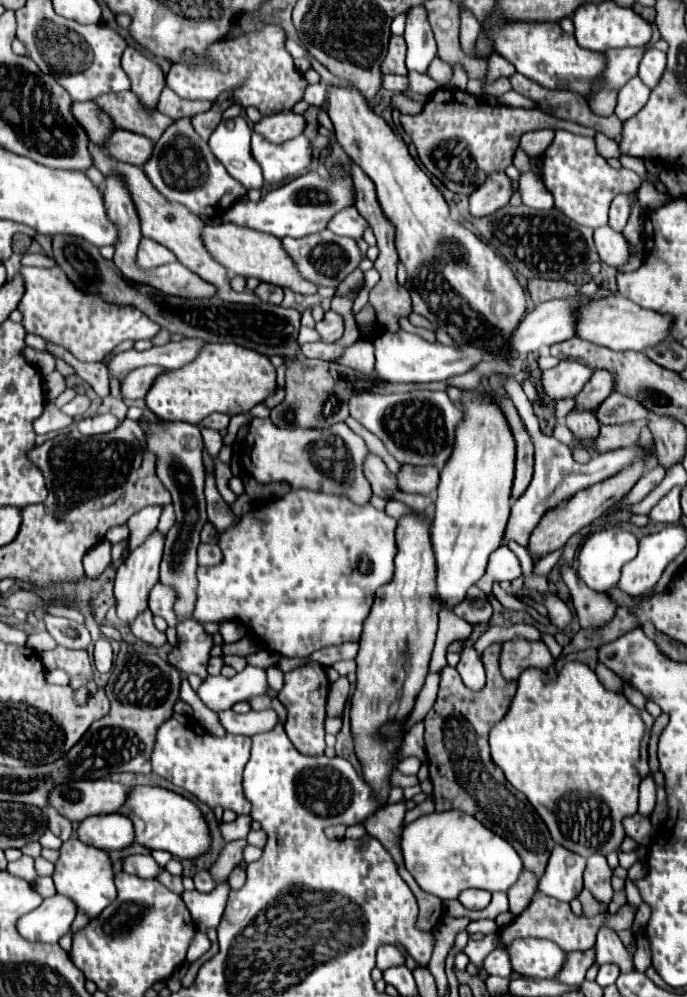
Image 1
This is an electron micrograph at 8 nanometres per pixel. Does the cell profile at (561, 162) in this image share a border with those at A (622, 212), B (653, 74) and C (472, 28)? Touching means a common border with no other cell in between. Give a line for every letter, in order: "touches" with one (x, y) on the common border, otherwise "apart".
A: touches (612, 201)
B: apart
C: apart

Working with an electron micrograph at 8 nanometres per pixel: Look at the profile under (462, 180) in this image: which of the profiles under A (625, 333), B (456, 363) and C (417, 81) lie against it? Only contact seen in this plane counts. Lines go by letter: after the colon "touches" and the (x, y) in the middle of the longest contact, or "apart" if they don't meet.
A: apart
B: apart
C: touches (434, 92)

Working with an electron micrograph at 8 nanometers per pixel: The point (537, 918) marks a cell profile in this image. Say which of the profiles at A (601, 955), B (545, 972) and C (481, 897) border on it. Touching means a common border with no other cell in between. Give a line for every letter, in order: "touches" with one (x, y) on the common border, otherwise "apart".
A: touches (599, 928)
B: touches (540, 938)
C: apart

